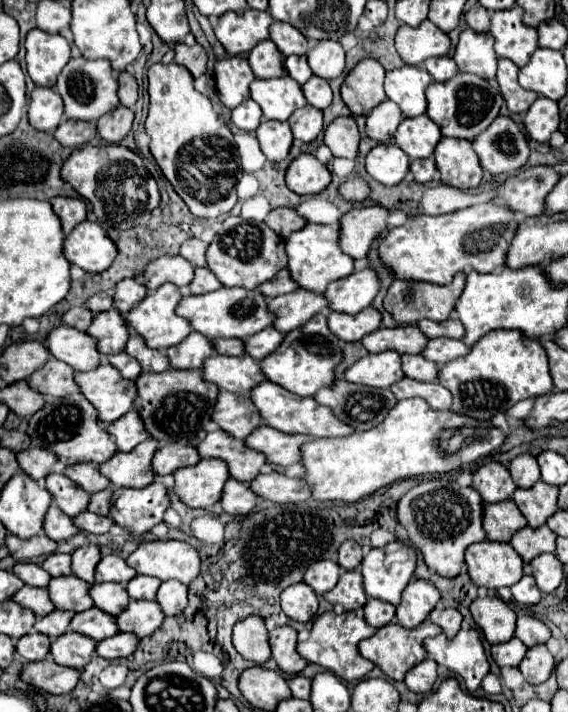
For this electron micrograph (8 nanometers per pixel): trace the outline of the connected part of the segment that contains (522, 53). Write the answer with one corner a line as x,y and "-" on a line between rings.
513,5
511,9
495,11
491,15
491,35
495,37
497,57
511,59
517,67
529,63
537,45
537,31
523,21
523,9

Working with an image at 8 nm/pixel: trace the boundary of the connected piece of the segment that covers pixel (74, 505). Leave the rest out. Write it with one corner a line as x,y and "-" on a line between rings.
51,473
45,477
45,489
51,493
53,503
69,517
79,515
87,509
89,493
73,485
71,479
65,479
61,473

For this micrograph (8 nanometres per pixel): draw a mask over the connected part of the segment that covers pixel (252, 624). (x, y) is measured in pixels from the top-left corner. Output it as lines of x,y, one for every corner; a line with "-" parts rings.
251,615
233,627
233,645
249,661
263,665
271,657
269,633
261,617

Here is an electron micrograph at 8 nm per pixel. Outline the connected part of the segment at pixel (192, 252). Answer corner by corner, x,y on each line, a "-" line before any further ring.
189,239
181,245
181,257
185,257
193,267
205,267
205,251
207,243
201,239

